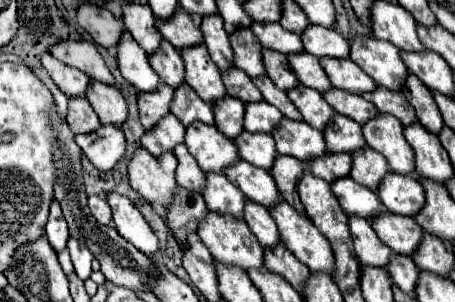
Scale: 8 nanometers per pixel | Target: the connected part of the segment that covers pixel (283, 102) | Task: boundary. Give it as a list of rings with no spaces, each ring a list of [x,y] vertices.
[[[263,76],[263,78],[253,78],[253,82],[255,82],[255,86],[261,90],[263,100],[267,100],[267,102],[273,104],[275,108],[279,108],[287,118],[291,118],[291,120],[303,120],[301,114],[299,114],[299,110],[297,110],[297,108],[293,106],[293,102],[287,98],[287,94],[285,94],[283,90],[279,90],[267,76]]]

